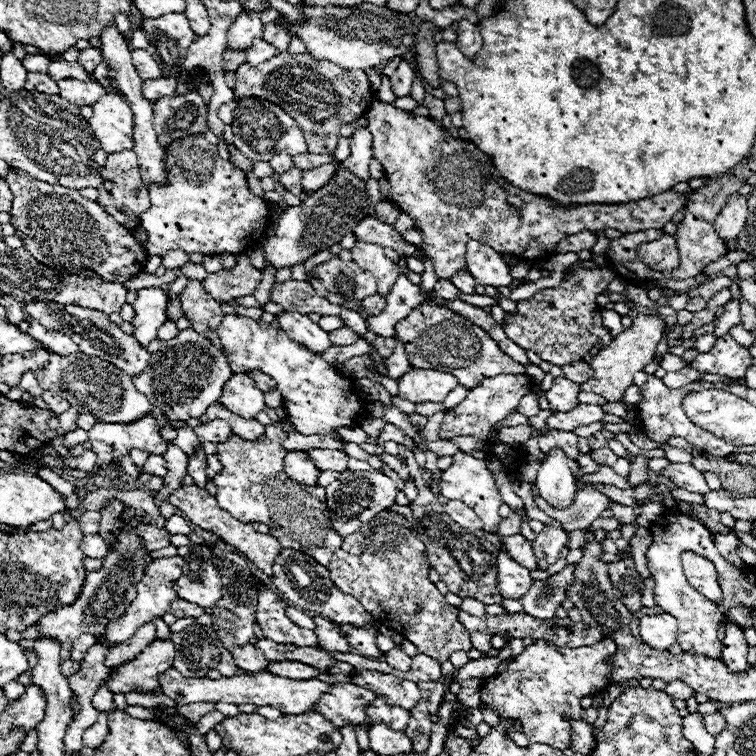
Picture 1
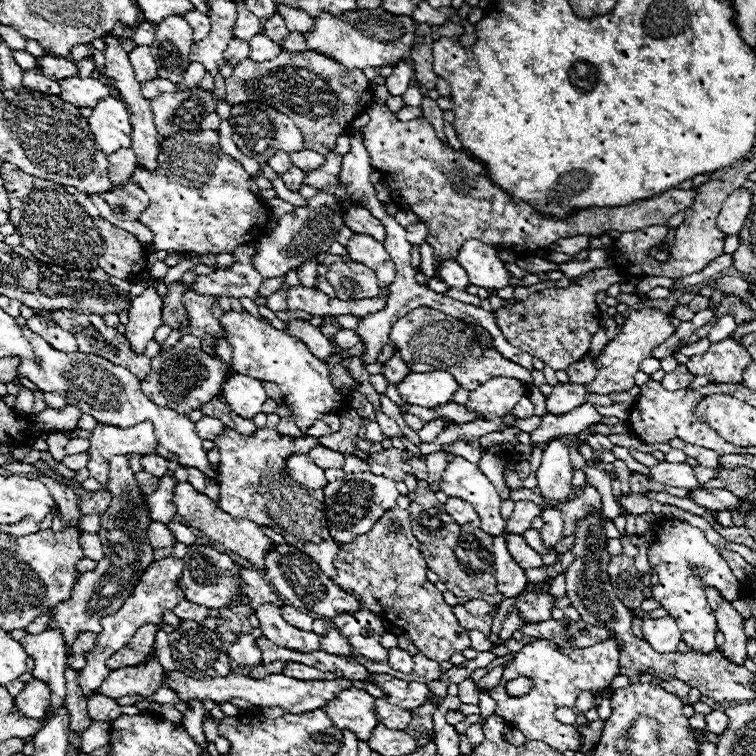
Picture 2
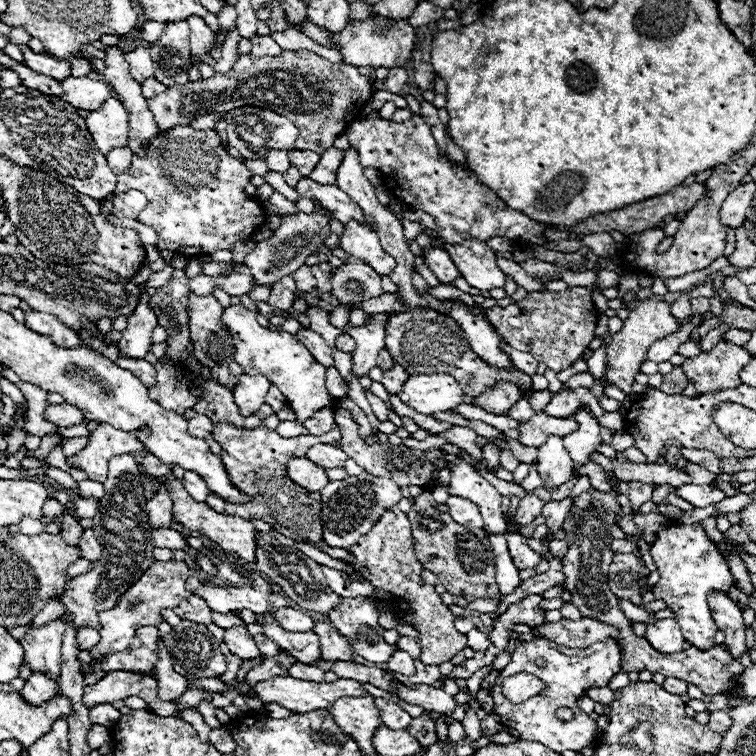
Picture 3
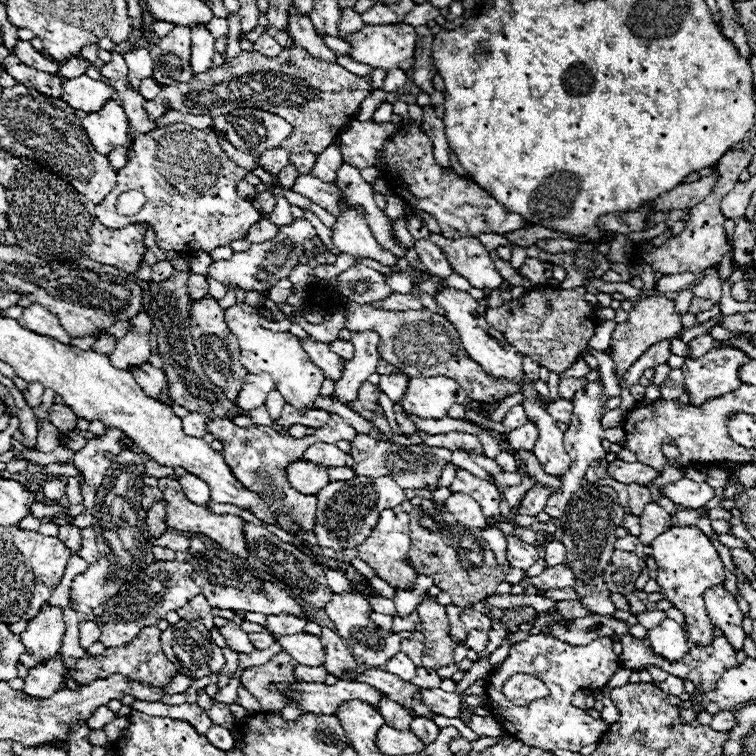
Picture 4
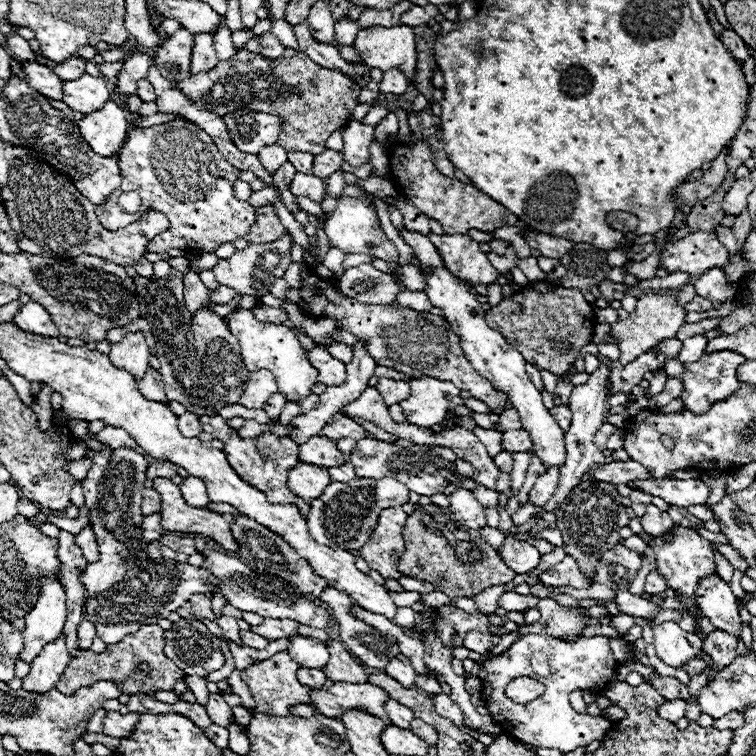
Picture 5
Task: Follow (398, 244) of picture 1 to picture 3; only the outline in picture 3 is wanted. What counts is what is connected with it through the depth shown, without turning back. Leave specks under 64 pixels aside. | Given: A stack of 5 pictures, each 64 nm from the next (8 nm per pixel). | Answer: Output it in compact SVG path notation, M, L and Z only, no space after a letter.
M302 178L296 186L296 192L302 198L310 198L310 200L320 200L326 208L330 208L330 212L336 216L336 220L340 220L342 224L348 224L350 220L356 220L360 224L370 226L376 232L374 224L368 224L368 220L364 218L364 212L358 204L354 204L338 186L322 186L322 184L314 184L310 178Z

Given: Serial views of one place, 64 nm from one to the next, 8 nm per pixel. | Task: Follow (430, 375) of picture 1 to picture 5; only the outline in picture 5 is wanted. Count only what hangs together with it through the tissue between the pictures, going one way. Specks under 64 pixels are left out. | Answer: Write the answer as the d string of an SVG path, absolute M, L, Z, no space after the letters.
M412 378L410 396L400 402L408 422L422 428L442 422L450 408L460 400L460 388L438 378Z

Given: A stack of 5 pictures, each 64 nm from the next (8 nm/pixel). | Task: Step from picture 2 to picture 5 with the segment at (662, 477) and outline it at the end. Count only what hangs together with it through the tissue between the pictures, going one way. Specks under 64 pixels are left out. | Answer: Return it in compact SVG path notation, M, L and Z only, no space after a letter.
M634 460L604 464L604 466L596 468L592 472L592 476L596 480L610 482L610 484L628 484L628 482L634 482L634 480L648 480L648 478L652 478L650 472L642 464L638 464Z

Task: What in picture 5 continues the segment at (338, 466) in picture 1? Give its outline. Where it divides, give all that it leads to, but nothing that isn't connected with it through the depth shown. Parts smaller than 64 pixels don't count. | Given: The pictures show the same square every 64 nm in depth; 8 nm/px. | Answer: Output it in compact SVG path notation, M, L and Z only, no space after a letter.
M314 436L308 440L308 444L300 444L298 460L304 464L314 464L314 466L322 466L322 468L332 468L332 466L344 464L342 452L326 436Z

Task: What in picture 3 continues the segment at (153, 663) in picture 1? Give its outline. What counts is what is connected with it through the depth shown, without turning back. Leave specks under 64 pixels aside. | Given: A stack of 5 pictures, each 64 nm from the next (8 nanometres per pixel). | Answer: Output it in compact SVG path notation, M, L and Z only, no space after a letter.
M108 672L102 682L84 688L84 704L100 704L124 700L128 696L138 696L148 702L154 714L160 716L176 716L178 706L162 702L158 698L158 680L152 674L134 674L134 672Z

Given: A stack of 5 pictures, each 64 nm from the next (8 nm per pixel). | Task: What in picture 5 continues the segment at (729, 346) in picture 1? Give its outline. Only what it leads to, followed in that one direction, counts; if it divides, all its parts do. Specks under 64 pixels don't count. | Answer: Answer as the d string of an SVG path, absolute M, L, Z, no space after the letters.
M720 350L712 354L704 354L698 362L686 362L684 364L684 374L682 374L682 384L684 384L684 408L692 410L696 414L706 412L714 402L728 398L740 388L740 380L736 378L736 368L744 364L746 358L742 358L738 352L732 350Z

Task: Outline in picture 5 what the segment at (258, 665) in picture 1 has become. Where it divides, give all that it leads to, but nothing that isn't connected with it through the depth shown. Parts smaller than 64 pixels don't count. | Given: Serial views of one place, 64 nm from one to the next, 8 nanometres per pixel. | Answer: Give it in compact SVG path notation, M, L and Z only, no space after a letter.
M220 616L220 618L216 620L216 624L222 628L222 634L224 634L230 642L236 642L236 644L244 646L244 642L240 640L240 628L238 628L238 624L236 624L234 618L230 618L230 616Z

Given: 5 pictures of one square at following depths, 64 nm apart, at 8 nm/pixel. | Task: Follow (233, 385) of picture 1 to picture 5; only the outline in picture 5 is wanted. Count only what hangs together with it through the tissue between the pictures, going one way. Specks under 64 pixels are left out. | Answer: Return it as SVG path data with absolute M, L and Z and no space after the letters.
M258 370L258 372L250 374L246 388L242 392L240 404L246 408L262 408L262 404L266 404L266 400L274 392L278 392L274 374L270 370Z

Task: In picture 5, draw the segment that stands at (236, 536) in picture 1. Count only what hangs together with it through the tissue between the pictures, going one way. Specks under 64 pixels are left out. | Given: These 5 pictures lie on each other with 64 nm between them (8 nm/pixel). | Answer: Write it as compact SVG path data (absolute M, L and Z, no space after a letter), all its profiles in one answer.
M156 478L154 480L154 490L158 490L160 498L162 498L162 528L166 530L176 530L176 532L194 532L194 534L204 534L212 540L216 540L224 550L230 552L240 552L238 542L232 536L232 524L234 524L234 516L232 514L216 514L210 512L208 508L194 508L188 506L186 500L182 498L182 492L178 488L178 484L174 484L170 478Z

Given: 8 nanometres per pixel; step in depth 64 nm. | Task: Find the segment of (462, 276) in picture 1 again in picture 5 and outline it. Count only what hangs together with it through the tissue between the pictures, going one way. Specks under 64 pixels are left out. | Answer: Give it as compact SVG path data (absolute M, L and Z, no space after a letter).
M404 230L404 232L400 232L400 236L414 248L414 254L416 254L416 258L420 260L420 264L424 264L424 266L428 266L428 268L432 268L432 270L434 270L434 268L446 268L442 256L440 256L438 250L436 250L436 246L434 246L424 234Z

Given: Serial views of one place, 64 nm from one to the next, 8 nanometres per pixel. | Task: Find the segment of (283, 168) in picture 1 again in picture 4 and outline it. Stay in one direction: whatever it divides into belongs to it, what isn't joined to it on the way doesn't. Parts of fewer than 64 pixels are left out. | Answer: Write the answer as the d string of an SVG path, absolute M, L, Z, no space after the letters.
M272 148L270 152L262 152L260 160L258 160L268 172L270 172L271 178L278 175L278 172L290 164L288 160L288 152L284 148Z

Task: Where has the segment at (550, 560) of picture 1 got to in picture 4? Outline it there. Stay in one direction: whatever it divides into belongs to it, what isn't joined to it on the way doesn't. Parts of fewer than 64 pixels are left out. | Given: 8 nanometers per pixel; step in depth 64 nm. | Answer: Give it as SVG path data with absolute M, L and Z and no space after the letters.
M590 382L584 390L574 394L574 416L570 420L570 428L564 432L564 440L566 440L566 452L570 456L570 472L566 472L566 476L562 476L562 490L558 494L552 494L546 502L544 512L552 518L560 518L566 512L566 506L572 498L572 494L580 488L580 480L584 478L588 466L606 456L606 450L602 448L602 438L604 438L604 430L600 424L602 412L604 412L604 400L602 400L602 386L596 382Z

